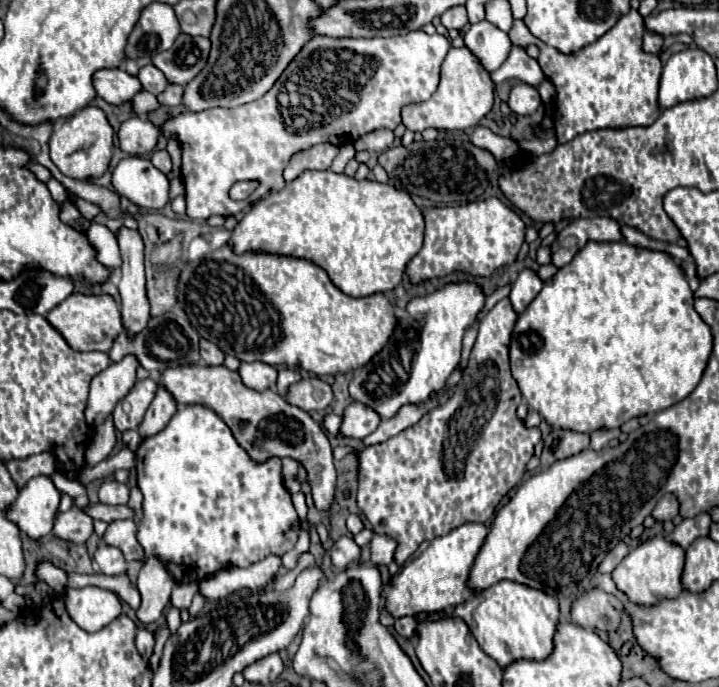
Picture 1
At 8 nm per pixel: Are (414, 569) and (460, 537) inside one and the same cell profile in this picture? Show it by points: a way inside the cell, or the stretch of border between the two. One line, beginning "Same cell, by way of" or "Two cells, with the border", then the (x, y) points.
Same cell, by way of (427, 578)

